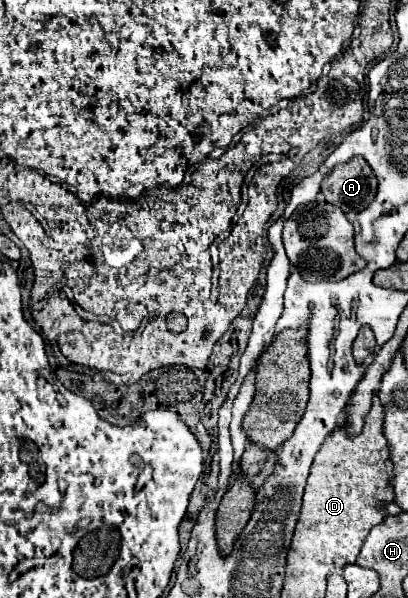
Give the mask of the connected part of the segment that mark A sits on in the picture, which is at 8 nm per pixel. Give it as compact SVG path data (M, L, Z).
M362 157L336 165L322 181L322 195L344 213L360 213L376 197L376 177Z

